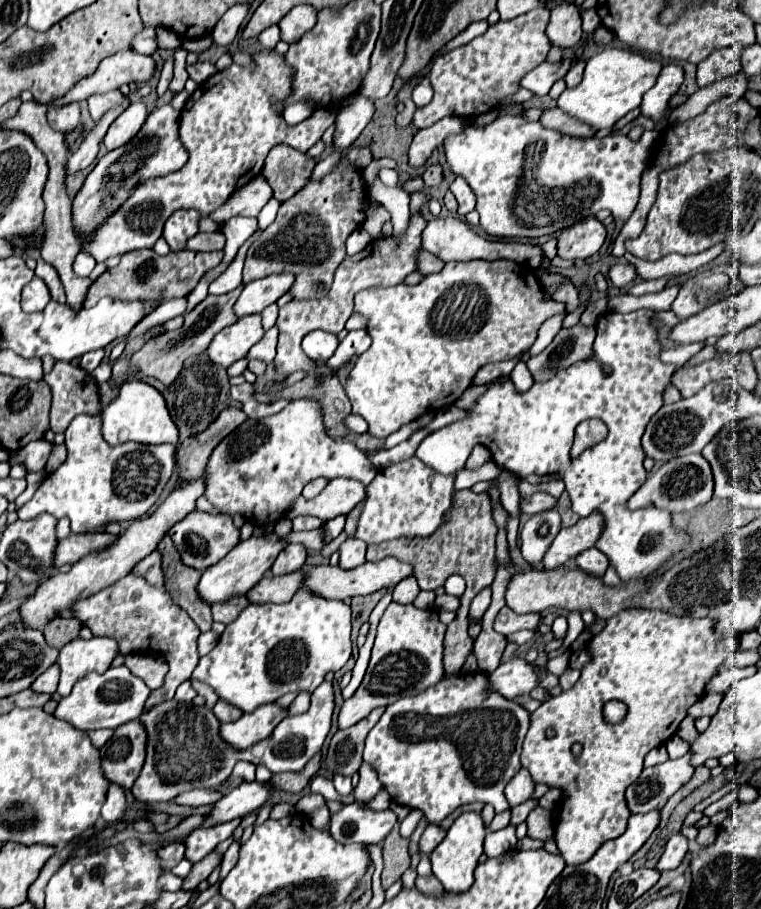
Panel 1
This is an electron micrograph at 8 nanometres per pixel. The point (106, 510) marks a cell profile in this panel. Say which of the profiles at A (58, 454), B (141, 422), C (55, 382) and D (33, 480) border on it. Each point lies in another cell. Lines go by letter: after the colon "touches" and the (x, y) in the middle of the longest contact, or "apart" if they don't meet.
A: touches (63, 460)
B: touches (128, 441)
C: touches (77, 416)
D: touches (33, 494)

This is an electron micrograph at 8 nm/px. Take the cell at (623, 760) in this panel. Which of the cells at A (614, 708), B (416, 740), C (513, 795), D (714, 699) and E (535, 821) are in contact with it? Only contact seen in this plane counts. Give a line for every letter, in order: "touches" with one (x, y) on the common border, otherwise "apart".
A: touches (620, 719)
B: touches (523, 740)
C: touches (530, 774)
D: touches (695, 702)
E: touches (553, 827)

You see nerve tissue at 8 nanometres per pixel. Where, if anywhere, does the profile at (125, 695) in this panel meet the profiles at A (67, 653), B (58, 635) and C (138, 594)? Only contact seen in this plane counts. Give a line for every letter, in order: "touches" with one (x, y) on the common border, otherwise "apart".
A: touches (83, 676)
B: apart
C: touches (146, 700)

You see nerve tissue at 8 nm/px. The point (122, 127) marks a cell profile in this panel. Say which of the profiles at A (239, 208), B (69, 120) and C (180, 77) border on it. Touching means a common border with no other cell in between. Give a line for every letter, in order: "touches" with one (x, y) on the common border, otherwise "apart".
A: apart
B: apart
C: apart

